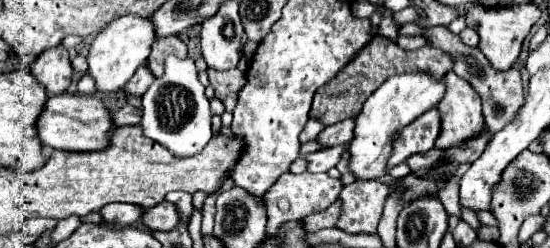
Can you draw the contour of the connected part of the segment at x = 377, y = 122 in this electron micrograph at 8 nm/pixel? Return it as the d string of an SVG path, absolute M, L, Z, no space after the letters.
M404 73L394 75L384 81L364 103L360 115L356 117L354 137L348 145L350 161L348 169L356 179L380 179L388 171L388 159L392 155L392 143L404 127L418 119L424 111L438 105L444 95L444 83L426 73Z

